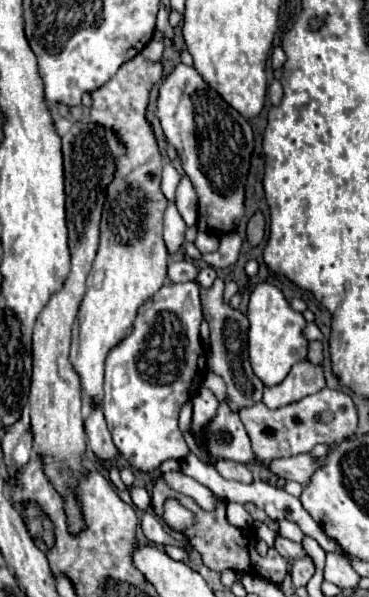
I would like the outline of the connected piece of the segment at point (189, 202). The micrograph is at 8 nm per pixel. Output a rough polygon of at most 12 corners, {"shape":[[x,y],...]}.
{"shape":[[188,176],[176,190],[176,206],[188,226],[198,220],[198,194]]}

